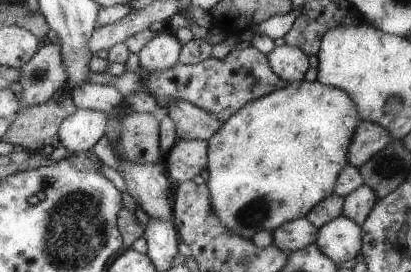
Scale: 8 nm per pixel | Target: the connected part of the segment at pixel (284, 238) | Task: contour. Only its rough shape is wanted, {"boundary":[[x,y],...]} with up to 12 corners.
{"boundary":[[308,218],[285,222],[272,242],[290,254],[318,242]]}

